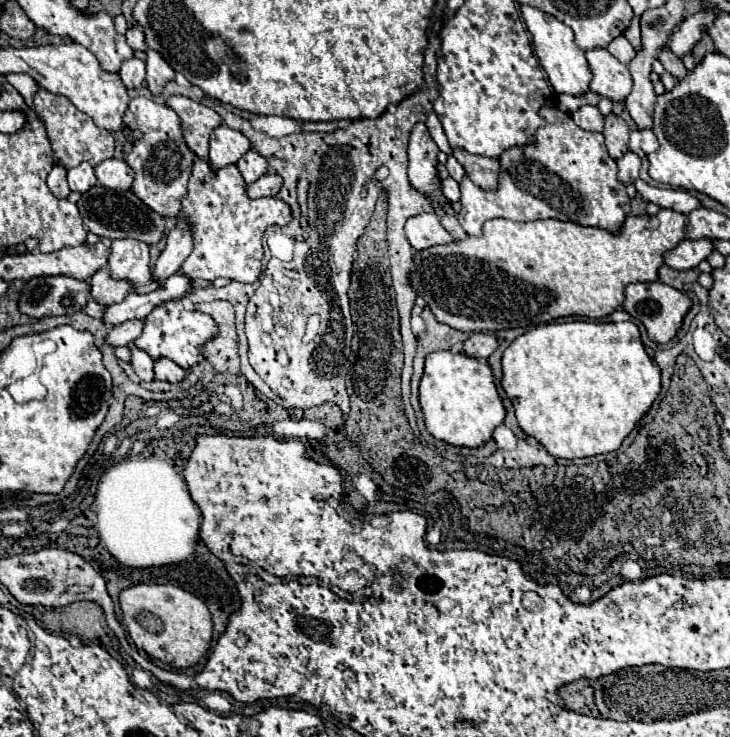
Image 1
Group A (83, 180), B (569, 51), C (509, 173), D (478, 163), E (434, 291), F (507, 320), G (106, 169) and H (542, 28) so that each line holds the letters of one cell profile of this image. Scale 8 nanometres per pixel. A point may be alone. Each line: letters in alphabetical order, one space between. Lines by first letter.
A
B H
C
D
E F
G

